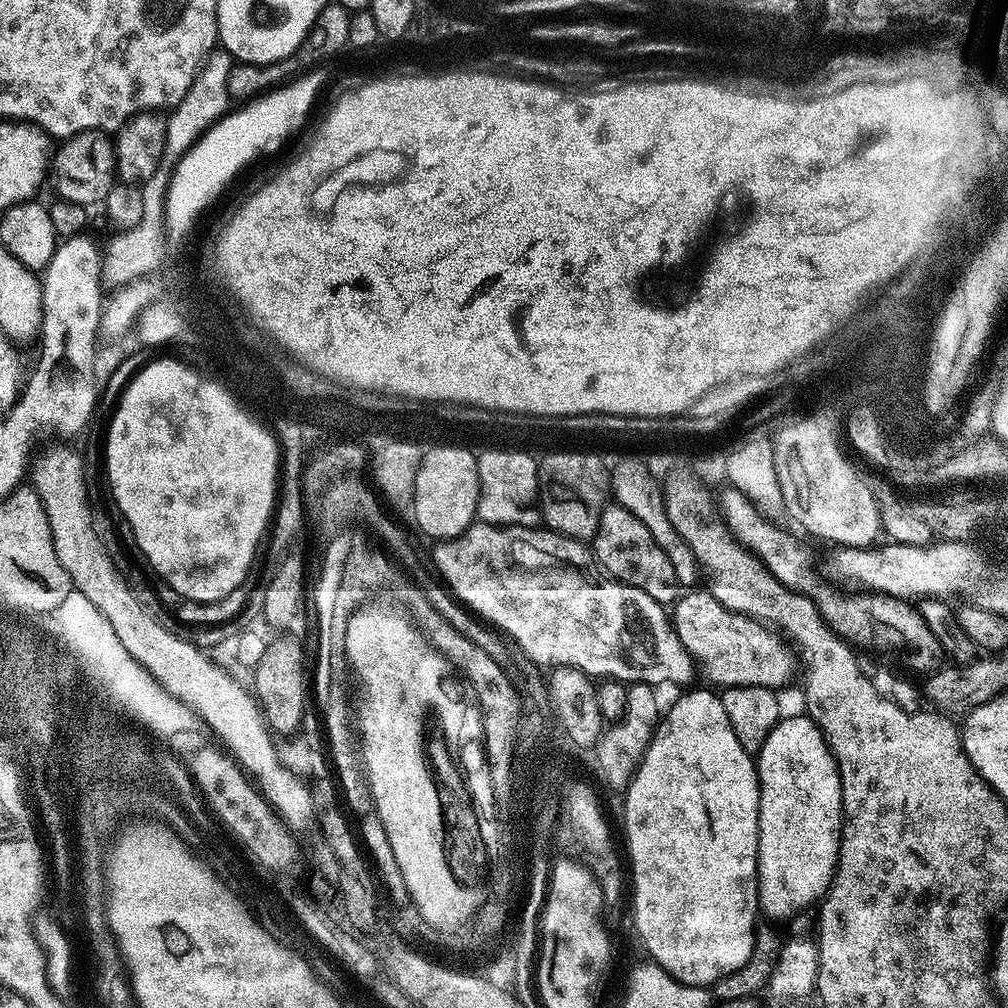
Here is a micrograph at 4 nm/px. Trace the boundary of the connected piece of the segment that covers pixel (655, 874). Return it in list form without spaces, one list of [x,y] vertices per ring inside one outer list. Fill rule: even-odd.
[[[685,691],[678,698],[678,702],[674,703],[673,708],[662,716],[664,724],[655,725],[654,735],[649,739],[648,748],[644,752],[644,759],[636,769],[634,776],[636,784],[630,786],[629,795],[630,856],[637,868],[635,892],[638,894],[638,924],[644,931],[644,939],[648,941],[652,952],[662,961],[662,968],[665,968],[680,984],[697,986],[715,984],[718,978],[738,970],[738,966],[742,966],[742,962],[750,958],[758,923],[756,855],[760,837],[758,830],[760,774],[757,761],[742,746],[742,742],[738,742],[738,734],[734,734],[734,726],[730,726],[730,718],[726,718],[726,710],[722,710],[719,695],[715,691],[712,692]]]

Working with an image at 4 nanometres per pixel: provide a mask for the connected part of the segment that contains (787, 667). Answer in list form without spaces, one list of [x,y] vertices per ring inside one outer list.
[[[688,590],[676,600],[670,612],[672,629],[678,634],[693,665],[717,689],[734,686],[762,686],[773,690],[792,676],[794,658],[769,627],[737,612],[726,610],[707,590]]]

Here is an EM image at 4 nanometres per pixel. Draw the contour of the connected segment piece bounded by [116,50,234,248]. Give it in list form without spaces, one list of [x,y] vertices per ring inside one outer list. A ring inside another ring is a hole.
[[[223,50],[212,53],[208,63],[201,69],[190,90],[186,92],[186,98],[174,109],[167,113],[166,119],[166,150],[162,154],[162,162],[158,170],[149,180],[145,180],[142,187],[142,220],[141,224],[134,225],[119,231],[116,238],[116,248],[169,248],[168,237],[165,236],[166,200],[168,183],[171,181],[172,170],[184,155],[196,144],[196,141],[208,128],[218,123],[230,108],[228,95],[228,83],[230,82],[230,70],[234,58]],[[153,220],[153,224],[149,224]],[[160,240],[160,244],[156,244]]]

